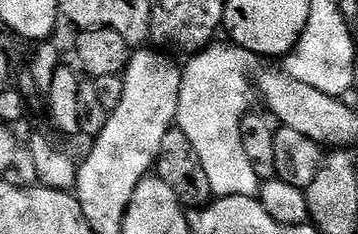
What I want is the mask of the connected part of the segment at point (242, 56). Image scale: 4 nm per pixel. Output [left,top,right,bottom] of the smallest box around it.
[176,42,260,198]

